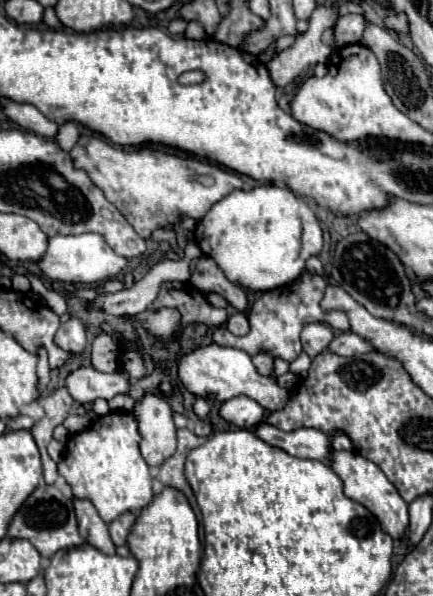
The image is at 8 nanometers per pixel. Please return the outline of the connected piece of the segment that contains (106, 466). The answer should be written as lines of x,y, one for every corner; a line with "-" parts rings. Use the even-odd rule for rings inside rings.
109,413
99,417
89,429
75,433
67,441
67,457
59,463
59,473
79,499
89,499
105,523
121,513
141,511
153,499
149,467
139,451
137,421
131,413

